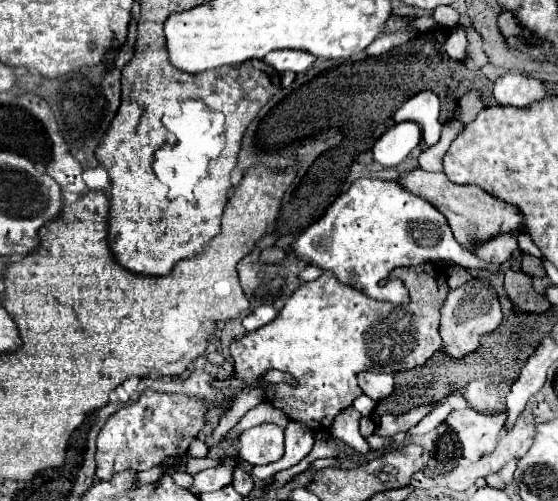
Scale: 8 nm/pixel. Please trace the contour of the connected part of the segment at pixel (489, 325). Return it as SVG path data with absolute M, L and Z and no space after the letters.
M472 282L458 286L448 292L448 298L440 310L440 338L444 342L444 352L450 358L462 358L478 348L480 336L496 330L502 322L502 308L498 294L490 284Z

